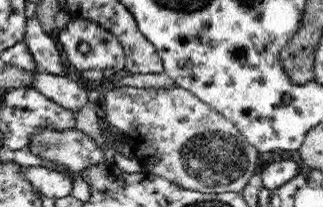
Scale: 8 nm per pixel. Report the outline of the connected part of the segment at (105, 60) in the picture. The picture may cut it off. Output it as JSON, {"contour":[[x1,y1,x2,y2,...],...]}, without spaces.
{"contour":[[86,19,72,20,65,28,61,29,57,40,59,41,62,53,65,53,67,63,79,75,85,70,93,70,96,68,102,71,111,69,117,74,124,73,126,55,124,49,118,42,118,39,103,29,99,23]]}

